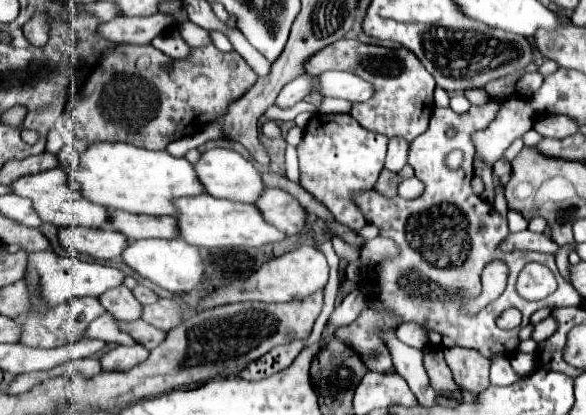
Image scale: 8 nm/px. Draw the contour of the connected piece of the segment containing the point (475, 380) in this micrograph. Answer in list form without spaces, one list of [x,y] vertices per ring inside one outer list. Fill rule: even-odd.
[[[445,348],[443,352],[457,386],[471,394],[481,394],[489,386],[489,358],[467,348]]]

